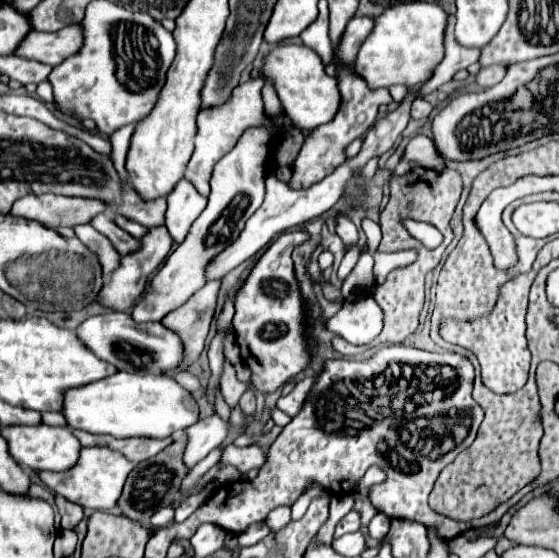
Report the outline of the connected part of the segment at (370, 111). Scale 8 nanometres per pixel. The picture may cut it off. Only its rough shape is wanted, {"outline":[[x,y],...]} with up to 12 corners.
{"outline":[[337,63],[341,111],[305,139],[289,187],[309,187],[345,161],[380,105],[353,67]]}

